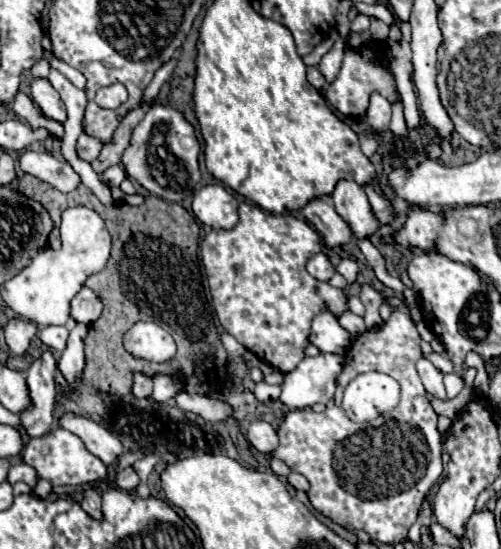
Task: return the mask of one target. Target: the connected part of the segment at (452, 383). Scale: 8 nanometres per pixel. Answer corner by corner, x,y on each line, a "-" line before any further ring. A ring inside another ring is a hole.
446,373
444,375
444,385
446,385
448,399
454,399
462,391
462,387
464,387
464,377
458,375
458,373

